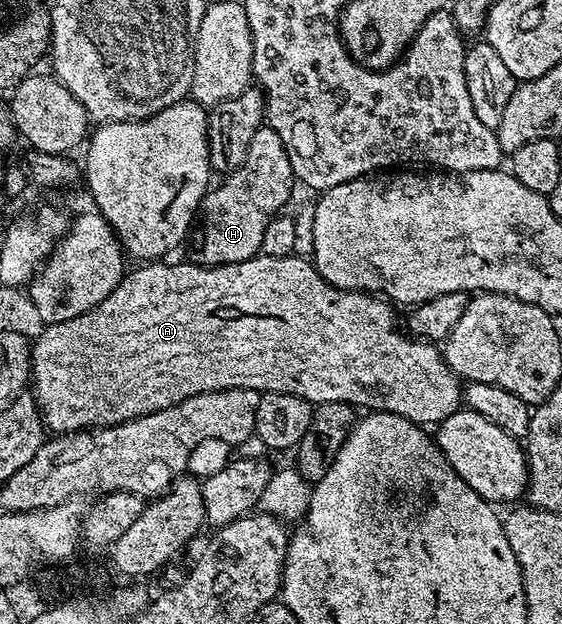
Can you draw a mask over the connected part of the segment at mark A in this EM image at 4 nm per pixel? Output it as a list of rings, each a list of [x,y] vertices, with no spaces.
[[[259,255],[247,261],[227,265],[199,265],[190,259],[178,261],[175,265],[165,265],[166,263],[165,260],[158,259],[153,263],[139,264],[137,266],[139,269],[134,269],[131,273],[129,270],[123,276],[122,282],[110,292],[108,299],[104,299],[94,309],[89,309],[87,313],[76,319],[47,325],[41,330],[43,333],[39,335],[38,342],[35,340],[32,345],[30,367],[32,385],[35,385],[33,388],[40,398],[40,412],[44,425],[51,434],[65,435],[90,431],[95,427],[123,425],[125,421],[178,405],[189,397],[195,397],[201,393],[218,393],[221,389],[256,389],[267,393],[295,393],[300,399],[309,401],[314,407],[333,401],[355,407],[367,405],[365,407],[367,410],[395,413],[423,427],[437,426],[438,422],[455,413],[463,404],[463,382],[450,369],[437,344],[407,335],[405,332],[402,334],[394,326],[395,306],[387,298],[361,289],[342,289],[341,286],[326,281],[319,275],[313,260],[297,255],[289,257]]]

